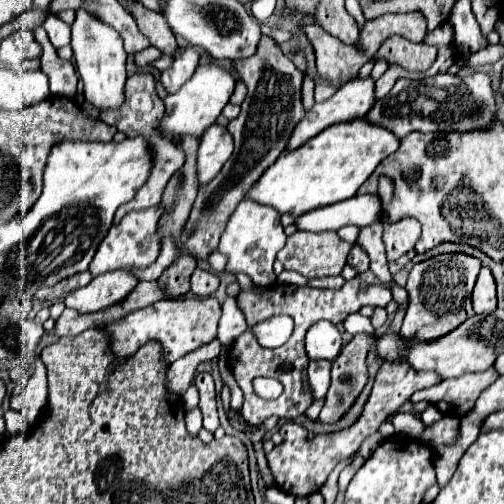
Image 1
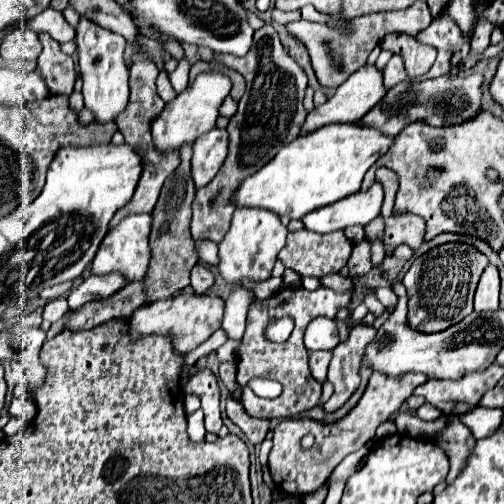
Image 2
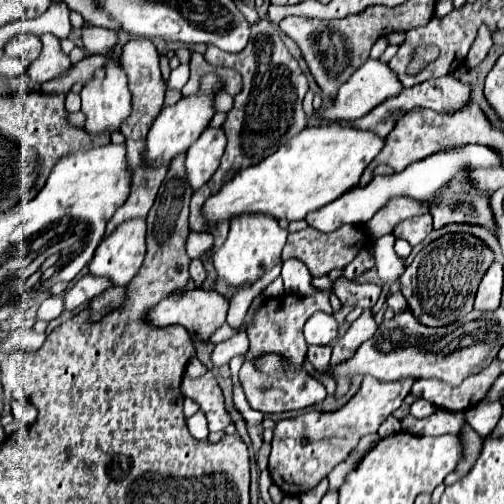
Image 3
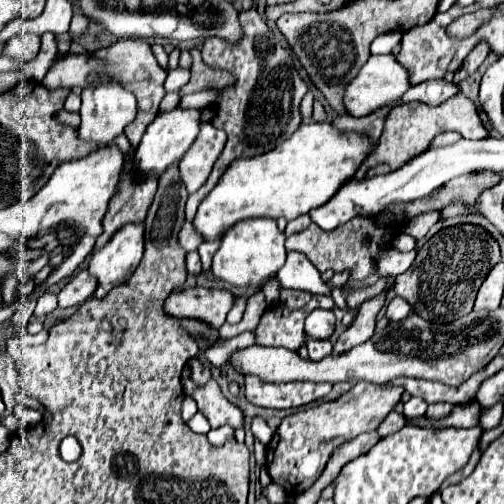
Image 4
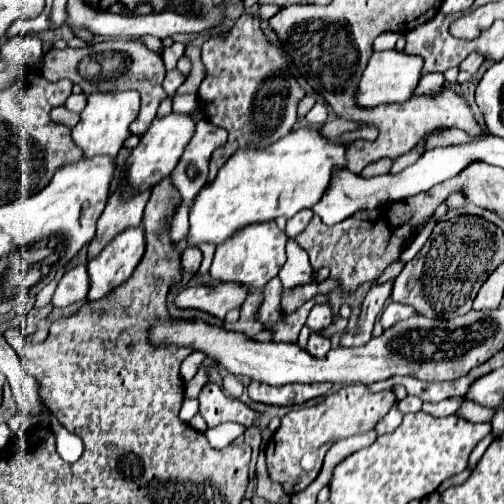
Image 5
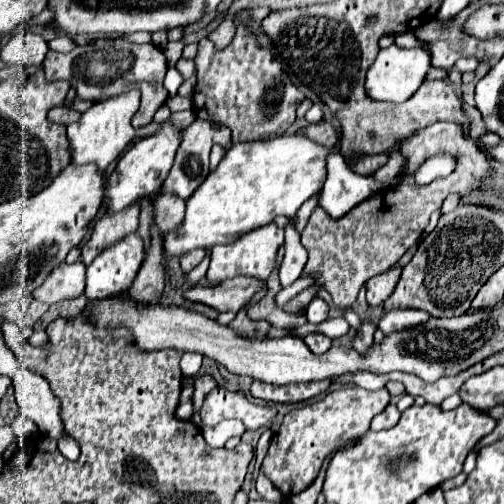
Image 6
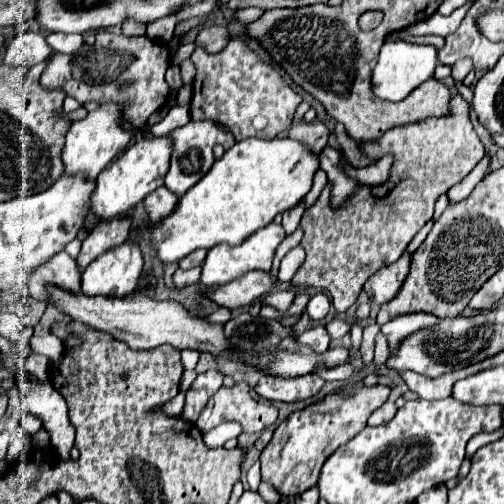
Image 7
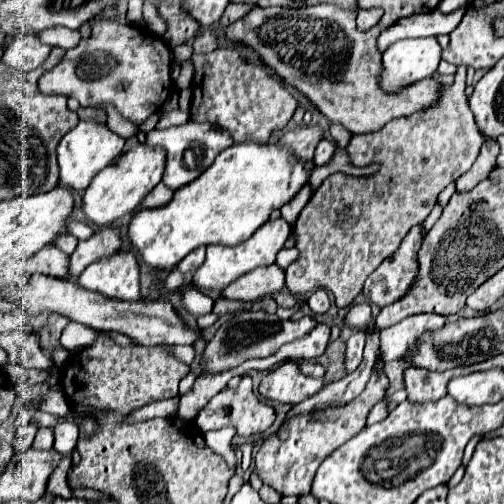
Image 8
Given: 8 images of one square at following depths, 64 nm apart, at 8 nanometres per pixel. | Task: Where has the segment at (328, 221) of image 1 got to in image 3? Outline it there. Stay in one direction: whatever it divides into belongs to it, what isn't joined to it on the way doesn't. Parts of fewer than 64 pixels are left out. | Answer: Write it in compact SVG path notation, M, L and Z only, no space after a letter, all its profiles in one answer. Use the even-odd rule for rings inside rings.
M478 144L462 146L456 150L448 150L448 152L438 152L436 156L430 156L428 160L420 160L420 164L410 164L400 174L374 176L374 180L366 188L352 188L352 192L346 192L344 196L340 196L340 200L334 200L332 204L328 204L328 208L320 208L316 212L310 212L306 216L306 222L308 222L308 226L316 228L318 232L334 232L342 224L356 224L356 226L366 224L390 198L410 196L414 200L424 200L432 192L436 192L436 188L440 188L444 182L448 182L456 172L460 172L460 168L472 168L472 170L500 168L500 162L496 160L496 152L492 152L490 148L478 146Z

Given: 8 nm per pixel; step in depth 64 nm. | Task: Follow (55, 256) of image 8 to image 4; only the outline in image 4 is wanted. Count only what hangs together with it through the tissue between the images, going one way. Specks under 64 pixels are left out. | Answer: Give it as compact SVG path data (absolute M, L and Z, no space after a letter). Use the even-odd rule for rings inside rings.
M80 270L76 276L70 278L70 282L60 290L58 304L60 308L72 308L84 304L96 290L98 280L90 276L88 270Z

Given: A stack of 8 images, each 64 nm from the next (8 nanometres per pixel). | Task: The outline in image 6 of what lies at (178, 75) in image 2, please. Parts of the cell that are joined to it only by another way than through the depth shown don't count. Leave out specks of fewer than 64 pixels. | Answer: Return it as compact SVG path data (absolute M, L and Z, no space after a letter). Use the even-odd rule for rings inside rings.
M170 68L168 72L166 72L166 78L164 78L164 88L170 92L170 96L172 94L176 94L176 90L180 88L180 84L184 82L184 78L180 76L180 72L176 70L176 68Z

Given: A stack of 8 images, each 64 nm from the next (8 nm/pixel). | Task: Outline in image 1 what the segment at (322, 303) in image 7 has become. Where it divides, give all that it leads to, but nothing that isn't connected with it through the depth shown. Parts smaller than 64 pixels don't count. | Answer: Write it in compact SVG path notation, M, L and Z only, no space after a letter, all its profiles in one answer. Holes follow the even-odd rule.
M330 322L314 324L306 334L306 352L310 360L328 360L334 362L340 356L342 336L338 328Z

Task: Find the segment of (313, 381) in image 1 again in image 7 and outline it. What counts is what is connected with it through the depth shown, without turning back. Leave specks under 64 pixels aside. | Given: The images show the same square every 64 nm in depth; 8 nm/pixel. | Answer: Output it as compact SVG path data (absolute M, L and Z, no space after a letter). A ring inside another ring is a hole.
M316 326L316 328L306 330L302 336L298 336L298 340L302 344L308 344L318 354L326 352L330 346L330 338L328 338L328 332L324 326Z

